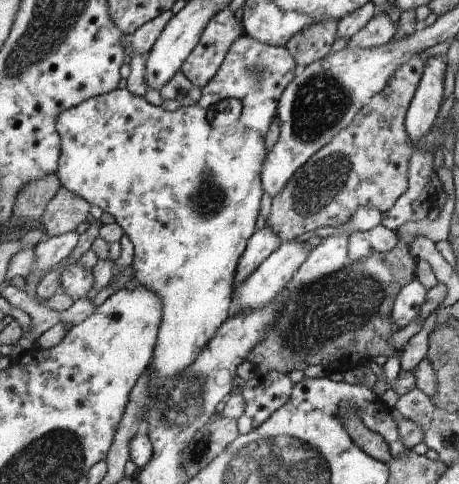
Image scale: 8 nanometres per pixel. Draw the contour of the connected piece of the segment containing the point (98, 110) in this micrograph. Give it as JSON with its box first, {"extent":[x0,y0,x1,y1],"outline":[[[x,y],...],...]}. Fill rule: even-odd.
{"extent":[57,33,297,432],"outline":[[[244,33],[229,50],[223,65],[215,74],[213,79],[201,89],[201,97],[198,102],[193,105],[180,105],[174,111],[167,111],[163,107],[149,103],[144,96],[138,96],[131,93],[129,88],[119,89],[109,92],[108,94],[100,95],[96,98],[84,101],[78,106],[66,109],[63,113],[57,116],[57,129],[63,141],[62,156],[60,159],[60,168],[57,171],[63,187],[74,191],[85,198],[91,205],[99,206],[103,211],[110,213],[115,217],[116,222],[123,229],[123,233],[127,234],[133,241],[136,249],[136,258],[132,263],[132,275],[140,281],[141,284],[149,286],[149,289],[156,291],[164,303],[164,317],[160,325],[160,333],[156,343],[155,355],[152,359],[152,403],[149,408],[146,408],[146,419],[141,432],[146,432],[146,427],[150,421],[150,413],[156,404],[156,397],[161,386],[167,380],[179,375],[184,369],[196,361],[197,356],[202,352],[202,349],[215,337],[217,330],[224,324],[224,321],[231,315],[231,307],[233,304],[234,281],[238,270],[238,265],[241,261],[241,256],[244,255],[248,247],[248,239],[253,237],[258,231],[257,219],[259,219],[259,207],[261,207],[261,199],[263,199],[263,168],[264,163],[268,159],[267,147],[265,147],[265,137],[267,131],[271,127],[271,123],[277,120],[278,109],[280,107],[281,96],[284,95],[285,88],[292,83],[296,76],[297,69],[296,57],[289,51],[287,46],[276,46],[266,44],[264,41],[259,41],[257,38],[251,37]],[[225,97],[239,98],[242,103],[242,112],[240,118],[232,124],[224,127],[213,127],[207,113],[209,109],[223,101]]]}

